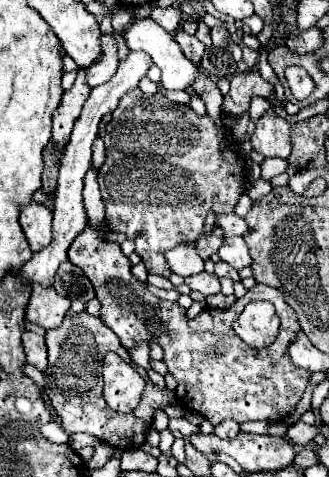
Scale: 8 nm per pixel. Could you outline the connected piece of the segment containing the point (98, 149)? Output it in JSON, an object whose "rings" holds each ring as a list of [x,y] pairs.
{"rings":[[[98,136],[96,140],[94,140],[94,144],[92,144],[92,166],[100,166],[100,164],[104,164],[104,142],[102,142],[102,138]]]}

